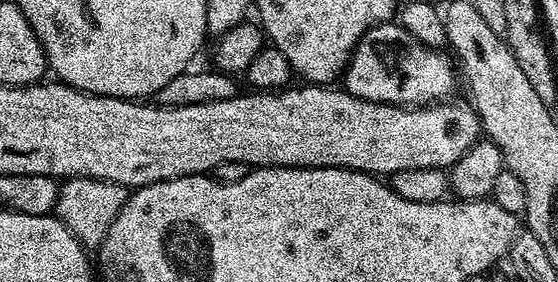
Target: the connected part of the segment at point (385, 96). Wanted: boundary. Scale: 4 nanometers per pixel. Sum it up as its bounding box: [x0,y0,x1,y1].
[344,21,456,108]

